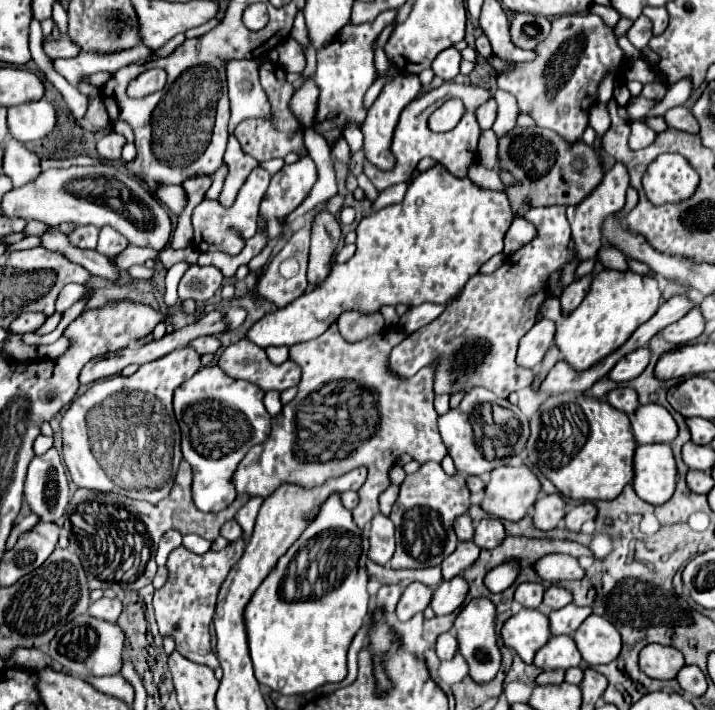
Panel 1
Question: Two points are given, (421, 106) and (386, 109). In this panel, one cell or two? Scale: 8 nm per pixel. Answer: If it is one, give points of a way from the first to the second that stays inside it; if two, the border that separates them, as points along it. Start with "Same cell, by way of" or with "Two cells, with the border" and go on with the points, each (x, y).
Two cells, with the border (366, 161), (369, 161), (376, 169), (384, 171), (395, 168), (396, 158), (391, 152), (395, 128), (405, 106), (420, 95)

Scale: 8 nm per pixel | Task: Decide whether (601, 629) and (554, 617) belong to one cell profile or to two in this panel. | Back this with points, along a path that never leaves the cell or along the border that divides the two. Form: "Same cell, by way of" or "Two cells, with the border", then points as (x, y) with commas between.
Two cells, with the border (572, 635), (583, 623), (583, 620), (592, 613)

